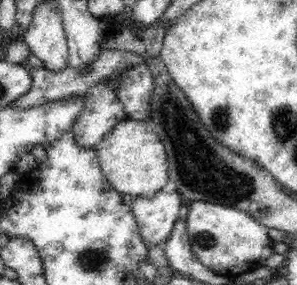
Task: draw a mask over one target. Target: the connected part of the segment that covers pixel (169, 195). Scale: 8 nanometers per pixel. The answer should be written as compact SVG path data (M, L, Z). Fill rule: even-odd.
M169 189L156 192L151 197L136 197L131 209L145 244L166 244L184 203L180 194Z

